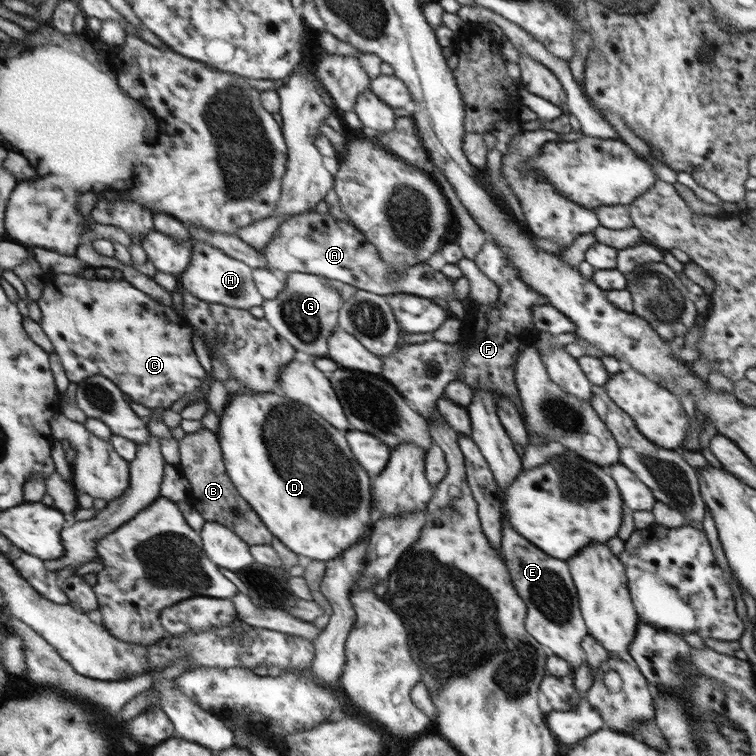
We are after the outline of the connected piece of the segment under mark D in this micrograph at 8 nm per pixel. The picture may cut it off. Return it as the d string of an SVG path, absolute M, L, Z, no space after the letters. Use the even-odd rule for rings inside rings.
M241 390L234 394L229 395L230 402L224 408L221 419L221 432L219 437L224 448L225 460L227 464L228 472L231 474L232 480L239 487L240 492L244 495L244 498L248 499L260 516L267 523L268 527L272 529L272 532L278 539L282 539L290 549L294 550L296 554L302 554L302 556L308 556L308 558L314 558L314 561L330 561L338 556L341 556L343 552L352 548L352 545L359 544L360 540L363 540L364 536L367 536L368 532L371 532L375 522L373 521L372 511L372 496L371 489L372 482L371 476L367 474L367 470L360 465L357 458L354 458L354 454L350 452L348 444L346 444L346 438L342 431L334 426L330 426L324 418L320 418L316 412L312 412L308 406L300 406L300 402L288 398L288 396L282 396L282 394L258 394L250 390ZM290 438L294 440L296 448L290 448Z

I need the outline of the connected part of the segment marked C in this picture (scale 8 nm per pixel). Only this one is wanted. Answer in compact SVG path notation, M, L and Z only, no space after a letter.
M50 271L41 278L45 288L37 303L43 312L41 326L55 346L55 352L72 382L79 384L84 379L104 375L117 382L134 401L153 409L172 408L174 402L184 400L188 394L202 392L202 386L208 380L208 372L194 350L194 334L189 320L177 314L174 308L161 304L124 278L92 280L72 274L68 274L68 280L60 280L62 276L56 280L52 278L56 278L56 273Z

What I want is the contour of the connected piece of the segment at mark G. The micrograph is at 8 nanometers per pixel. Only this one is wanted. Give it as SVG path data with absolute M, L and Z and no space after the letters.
M293 272L287 277L287 287L278 299L266 300L263 308L267 319L284 338L288 338L296 346L296 338L308 346L310 354L328 354L330 352L330 334L336 332L338 328L338 310L342 306L342 296L338 288L334 286L335 282L325 276Z

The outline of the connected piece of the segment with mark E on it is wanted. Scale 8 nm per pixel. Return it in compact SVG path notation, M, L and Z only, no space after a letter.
M504 514L504 536L501 555L510 572L512 584L520 598L526 602L526 630L550 650L551 654L567 660L574 667L584 664L585 652L582 639L589 633L579 604L578 588L570 566L564 559L554 558L540 550L530 539L524 538L514 526L506 520Z

